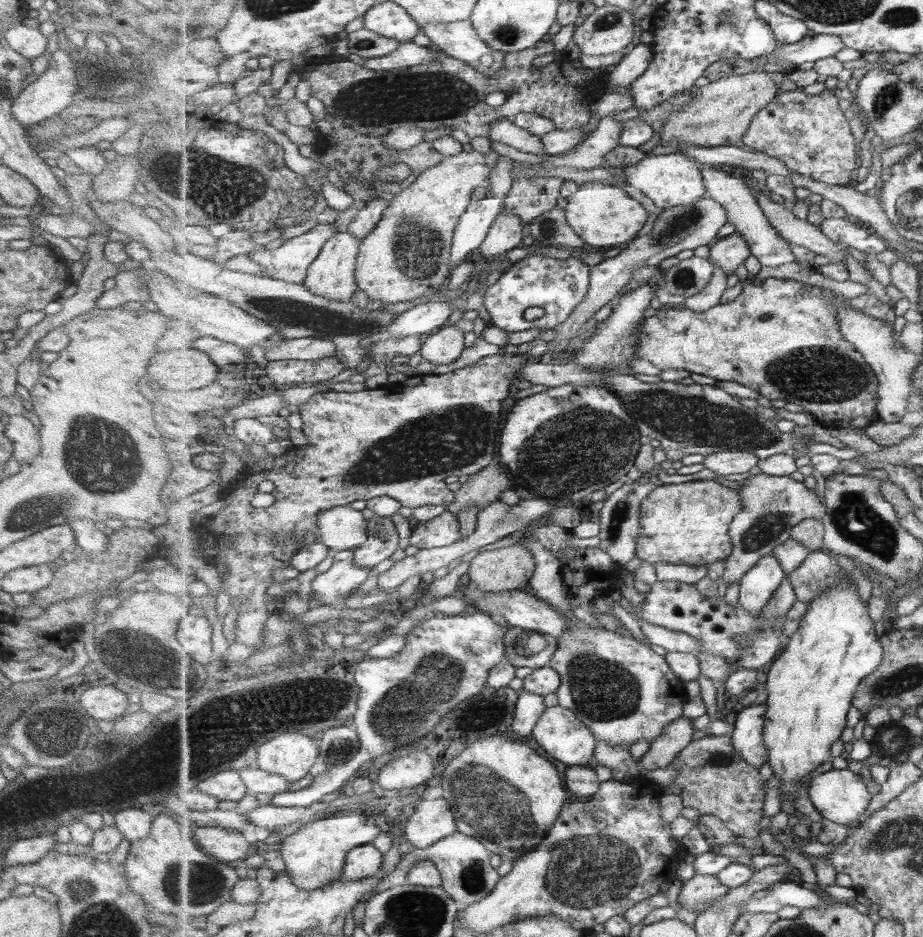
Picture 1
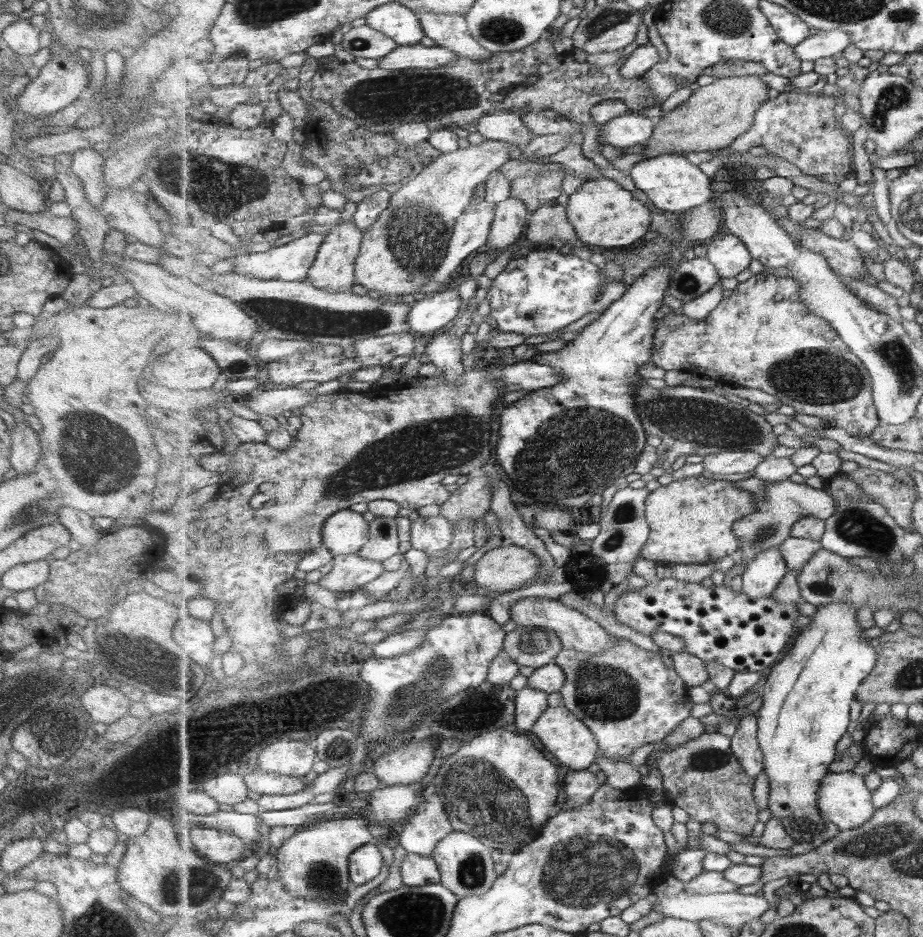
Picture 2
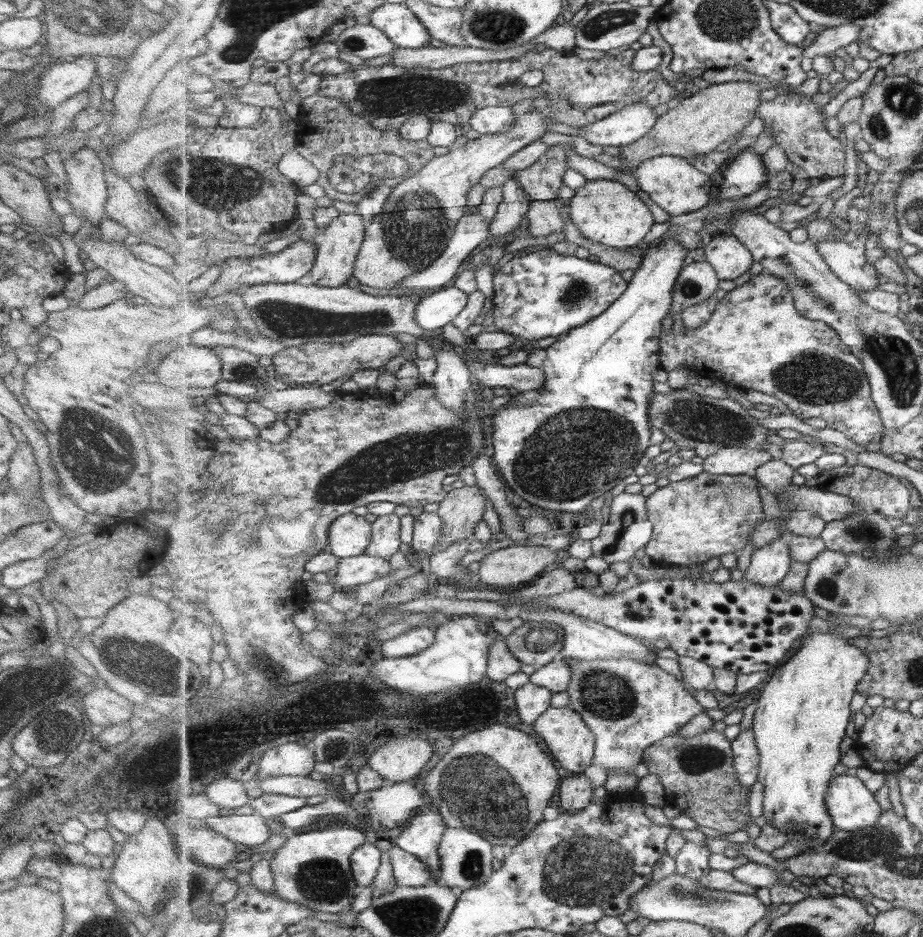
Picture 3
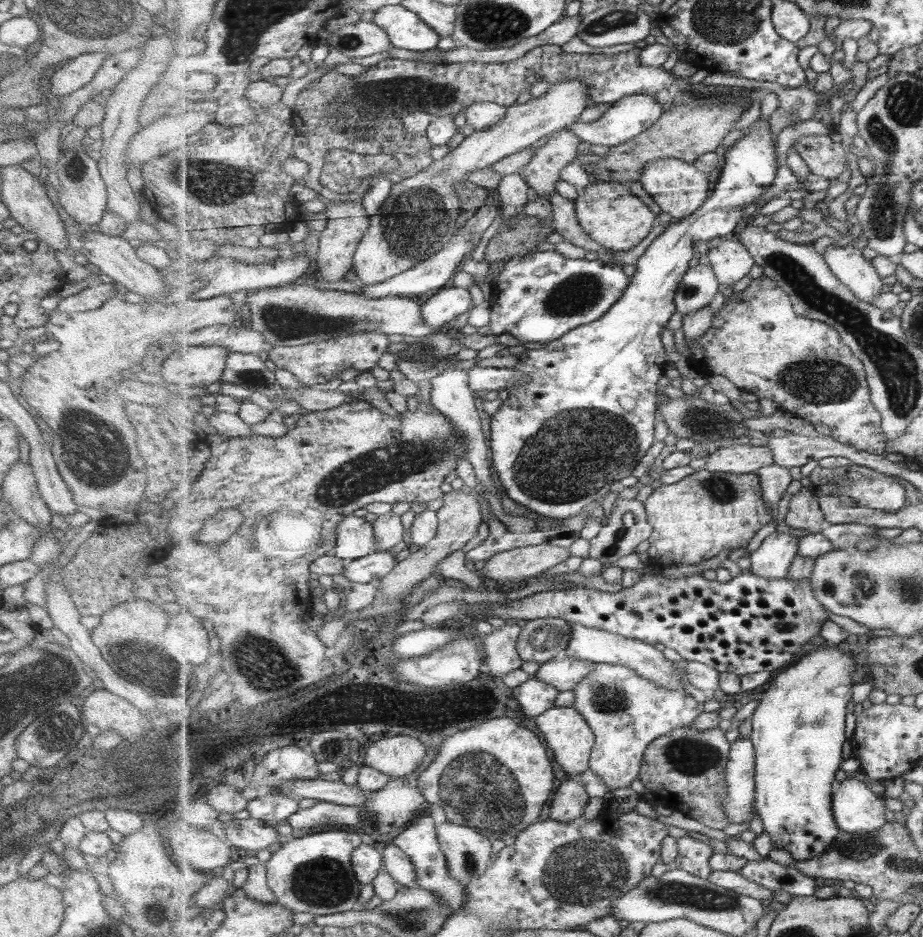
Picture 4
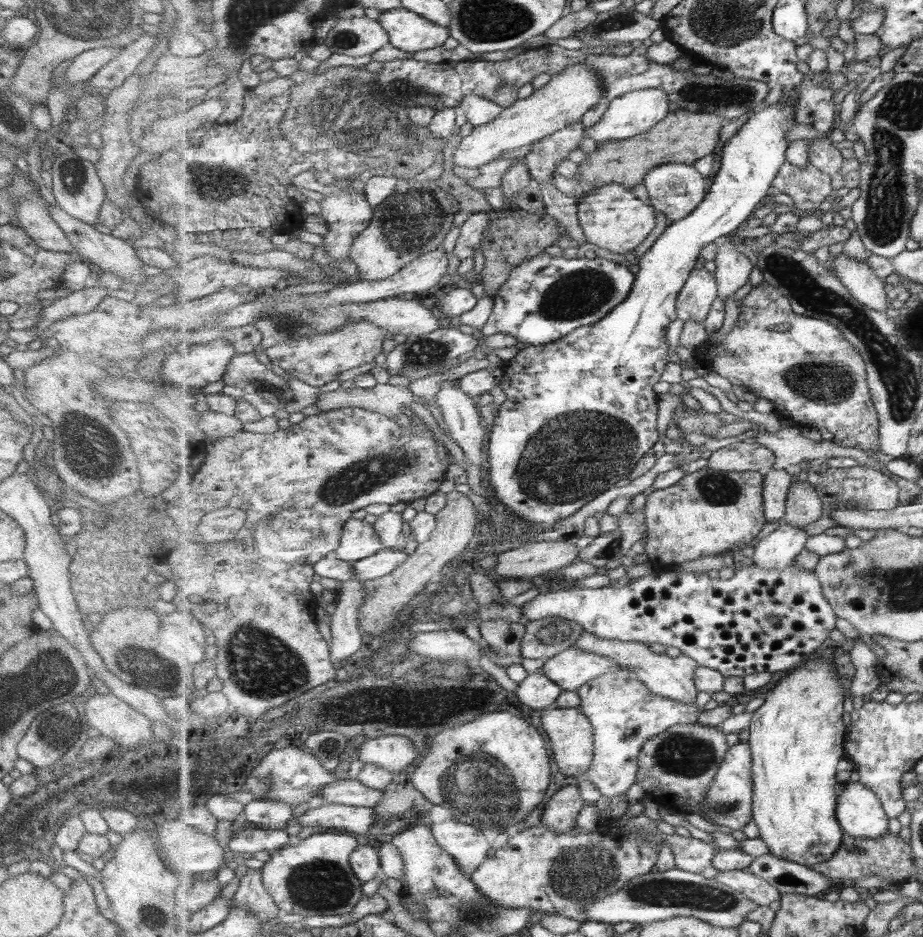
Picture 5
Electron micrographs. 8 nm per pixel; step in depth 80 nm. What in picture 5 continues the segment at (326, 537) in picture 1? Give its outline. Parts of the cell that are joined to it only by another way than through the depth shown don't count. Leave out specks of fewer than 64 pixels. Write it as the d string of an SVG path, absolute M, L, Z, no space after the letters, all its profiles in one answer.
M353 518L343 525L339 548L334 551L333 556L337 560L354 564L369 556L377 555L384 549L385 545L381 542L374 524Z

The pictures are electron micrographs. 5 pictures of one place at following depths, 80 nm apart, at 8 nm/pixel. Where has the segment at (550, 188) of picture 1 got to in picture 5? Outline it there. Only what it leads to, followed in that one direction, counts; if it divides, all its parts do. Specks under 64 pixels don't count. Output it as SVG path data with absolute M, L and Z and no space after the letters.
M579 122L533 144L529 154L524 156L533 182L551 182L553 174L557 173L557 167L569 158L573 150L581 146L585 132L586 126Z

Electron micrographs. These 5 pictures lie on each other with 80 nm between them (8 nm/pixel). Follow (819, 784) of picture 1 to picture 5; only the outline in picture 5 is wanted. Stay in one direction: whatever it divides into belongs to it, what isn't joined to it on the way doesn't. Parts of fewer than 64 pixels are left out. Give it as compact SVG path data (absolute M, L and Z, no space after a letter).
M860 780L847 782L839 791L836 815L846 833L877 838L889 832L889 815L880 797Z

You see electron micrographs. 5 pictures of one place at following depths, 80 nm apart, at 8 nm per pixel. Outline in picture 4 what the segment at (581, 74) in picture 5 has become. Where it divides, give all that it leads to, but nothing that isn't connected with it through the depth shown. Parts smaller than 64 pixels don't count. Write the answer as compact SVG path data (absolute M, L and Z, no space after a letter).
M565 81L550 86L539 99L509 107L507 117L501 124L464 137L454 150L435 161L427 170L407 179L397 178L379 214L370 217L369 228L354 254L353 269L358 283L371 285L385 282L442 251L458 231L461 202L453 188L455 183L465 181L467 175L475 170L491 168L500 160L533 146L537 140L579 122L583 112L591 105L593 101L589 99L585 82Z

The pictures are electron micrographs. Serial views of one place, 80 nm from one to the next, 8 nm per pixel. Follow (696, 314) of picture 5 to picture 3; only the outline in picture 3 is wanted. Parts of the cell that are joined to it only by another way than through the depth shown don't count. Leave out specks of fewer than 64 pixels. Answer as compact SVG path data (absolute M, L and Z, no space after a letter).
M707 260L693 261L681 270L674 288L674 301L687 308L714 296L719 290L720 276Z

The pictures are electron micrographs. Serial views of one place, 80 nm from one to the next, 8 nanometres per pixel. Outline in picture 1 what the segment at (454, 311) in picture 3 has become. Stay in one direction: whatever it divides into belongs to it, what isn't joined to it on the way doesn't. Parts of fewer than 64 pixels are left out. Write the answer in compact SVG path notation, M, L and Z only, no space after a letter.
M425 302L411 307L397 316L389 326L375 333L372 340L385 340L392 336L434 335L443 327L448 326L449 316L453 314L450 302Z

